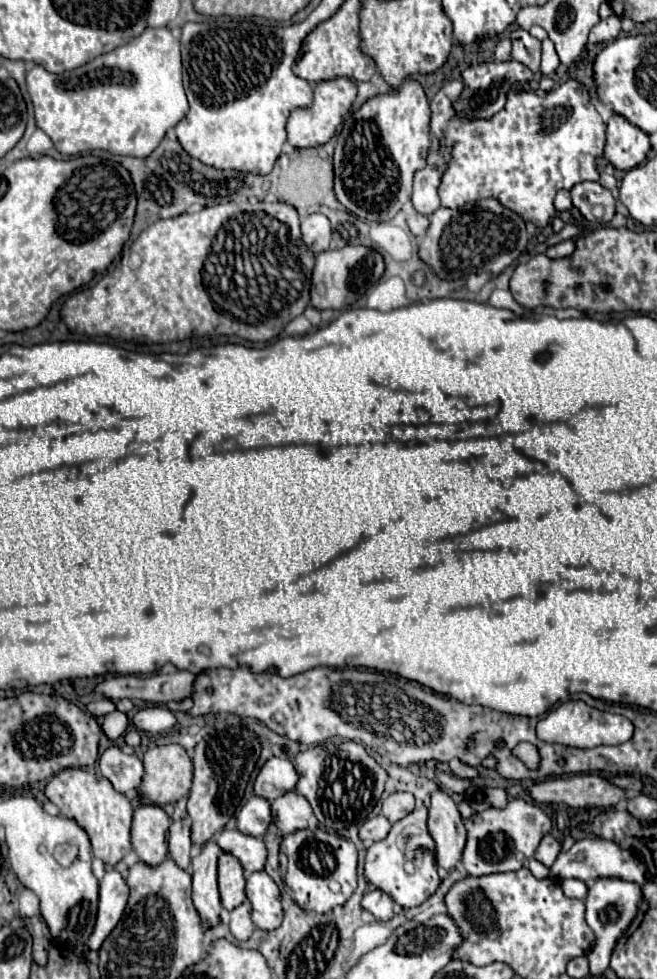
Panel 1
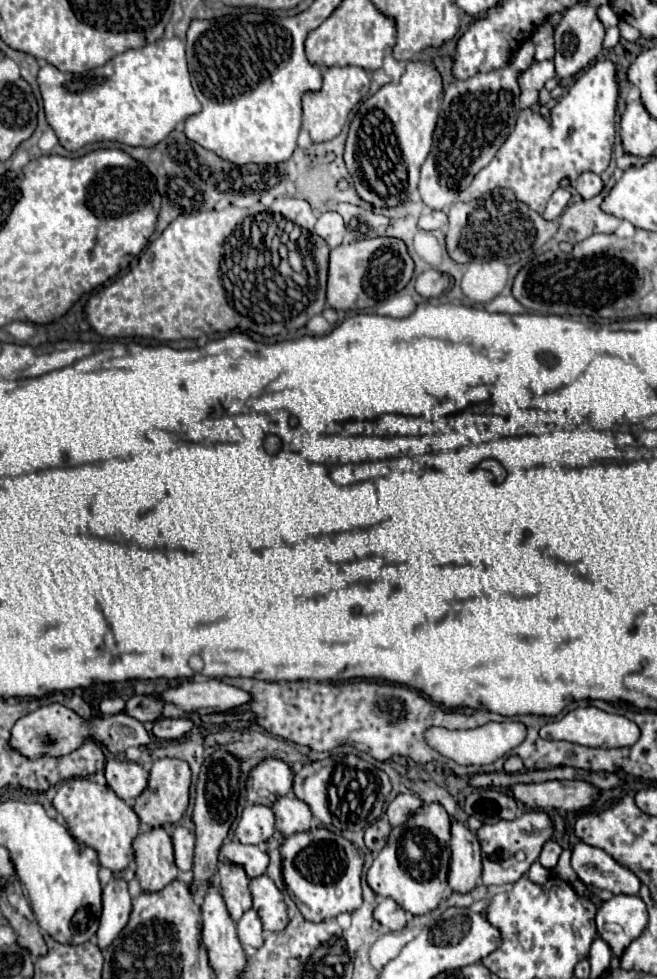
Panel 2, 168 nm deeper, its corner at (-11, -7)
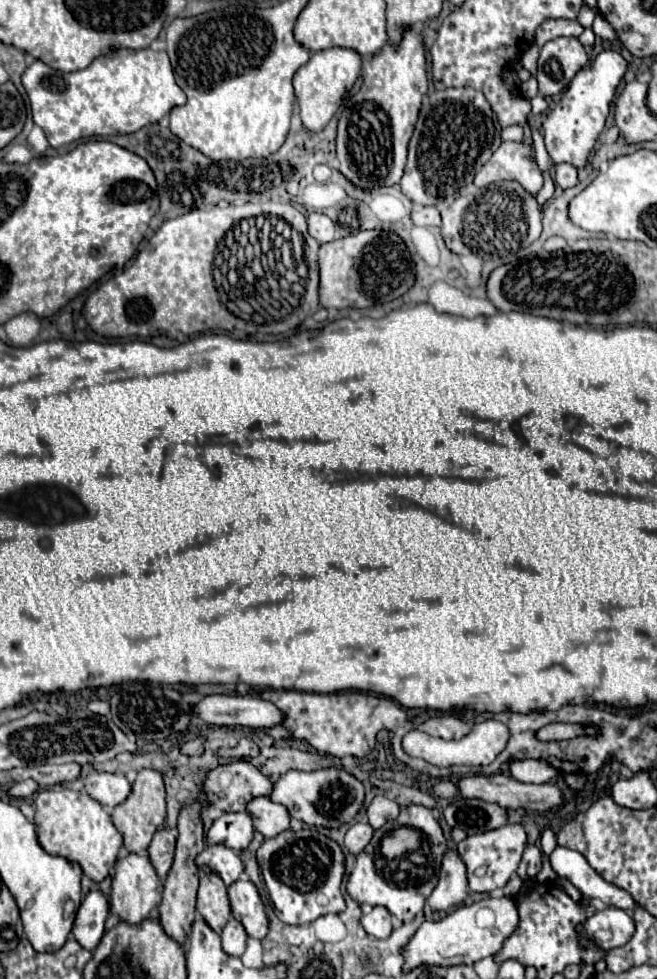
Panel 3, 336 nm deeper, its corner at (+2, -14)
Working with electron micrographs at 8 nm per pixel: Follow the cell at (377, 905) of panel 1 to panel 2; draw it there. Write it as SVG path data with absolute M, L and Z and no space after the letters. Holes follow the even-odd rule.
M392 898L380 900L380 904L374 908L374 918L388 930L402 930L406 926L406 914Z

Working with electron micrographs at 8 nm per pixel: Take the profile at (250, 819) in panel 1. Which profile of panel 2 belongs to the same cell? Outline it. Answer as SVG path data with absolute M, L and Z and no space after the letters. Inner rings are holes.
M246 806L236 826L236 836L242 844L262 844L274 832L274 816L268 806Z

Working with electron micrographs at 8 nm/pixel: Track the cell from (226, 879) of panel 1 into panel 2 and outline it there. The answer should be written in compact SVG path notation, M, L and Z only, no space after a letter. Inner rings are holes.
M222 864L218 876L220 876L220 894L226 902L226 908L232 920L238 922L240 916L252 908L252 896L248 890L250 878L238 864Z

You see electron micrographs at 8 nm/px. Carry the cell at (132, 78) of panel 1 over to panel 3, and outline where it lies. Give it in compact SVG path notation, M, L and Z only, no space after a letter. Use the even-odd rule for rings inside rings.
M117 49L75 73L59 73L43 61L35 61L23 73L23 87L29 95L35 125L45 131L49 145L55 149L81 137L135 133L147 123L159 123L173 107L187 103L185 93L175 83L169 55L153 49Z

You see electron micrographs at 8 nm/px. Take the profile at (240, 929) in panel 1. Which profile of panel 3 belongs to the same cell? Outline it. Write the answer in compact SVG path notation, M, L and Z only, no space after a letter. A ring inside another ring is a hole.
M231 917L229 923L225 925L225 929L221 933L221 939L223 939L223 951L225 953L229 953L233 957L243 955L245 945L247 945L247 931L235 917Z

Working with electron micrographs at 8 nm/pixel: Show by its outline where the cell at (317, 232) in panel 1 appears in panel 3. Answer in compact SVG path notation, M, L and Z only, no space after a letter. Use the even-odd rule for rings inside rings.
M309 213L307 215L307 225L309 225L309 235L317 239L319 243L329 243L335 239L335 225L333 221L323 215L323 213Z

